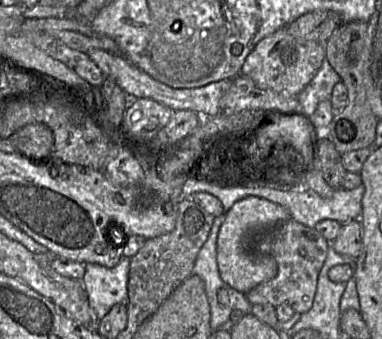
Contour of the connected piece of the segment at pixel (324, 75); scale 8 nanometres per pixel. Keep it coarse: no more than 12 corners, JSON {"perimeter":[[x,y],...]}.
{"perimeter":[[325,58],[297,95],[299,113],[310,117],[330,99],[341,77]]}

